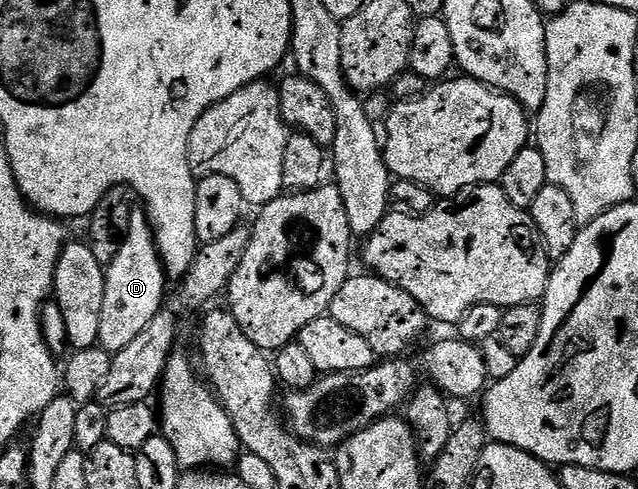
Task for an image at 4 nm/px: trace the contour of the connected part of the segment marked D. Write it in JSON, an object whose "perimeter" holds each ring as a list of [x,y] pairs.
{"perimeter":[[[145,209],[132,210],[122,247],[116,258],[105,267],[105,272],[104,309],[100,312],[98,345],[113,356],[128,348],[128,344],[132,344],[132,340],[136,340],[136,336],[144,332],[150,321],[164,309],[164,303],[168,298],[168,275],[162,264],[162,257],[158,254],[155,227]]]}

